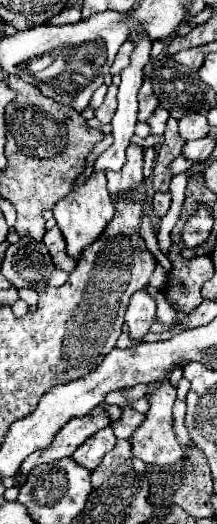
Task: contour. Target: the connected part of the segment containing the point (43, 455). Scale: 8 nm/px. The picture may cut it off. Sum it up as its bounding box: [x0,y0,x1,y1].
[17,405,111,483]

